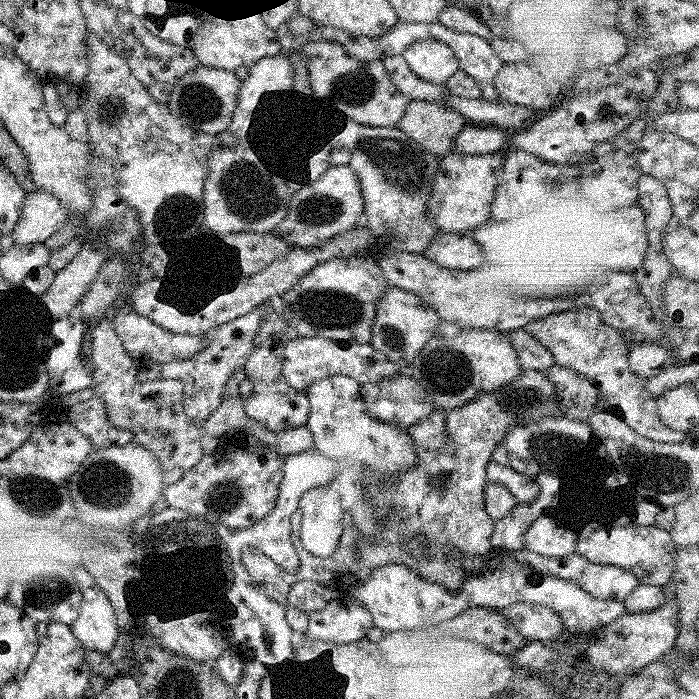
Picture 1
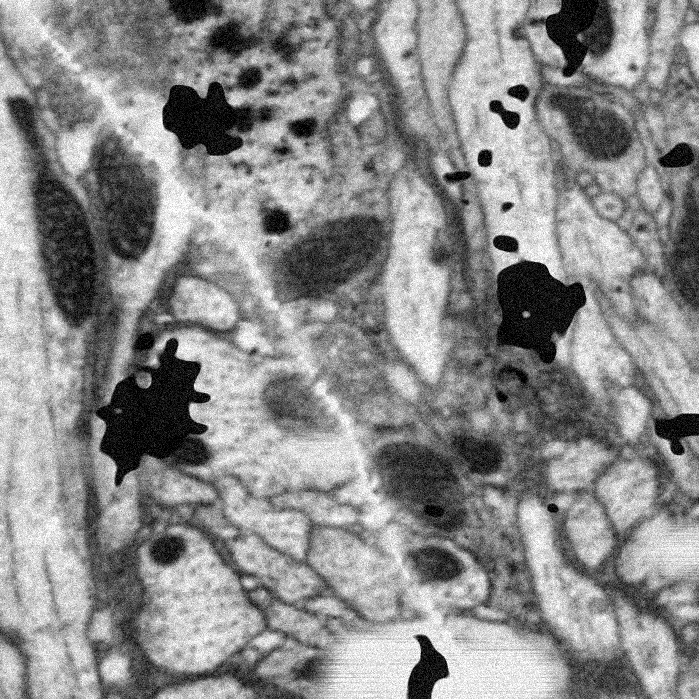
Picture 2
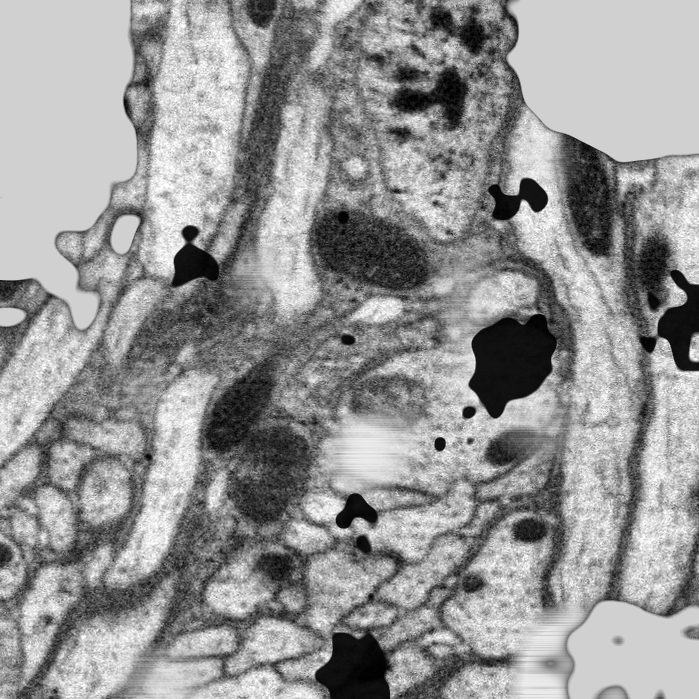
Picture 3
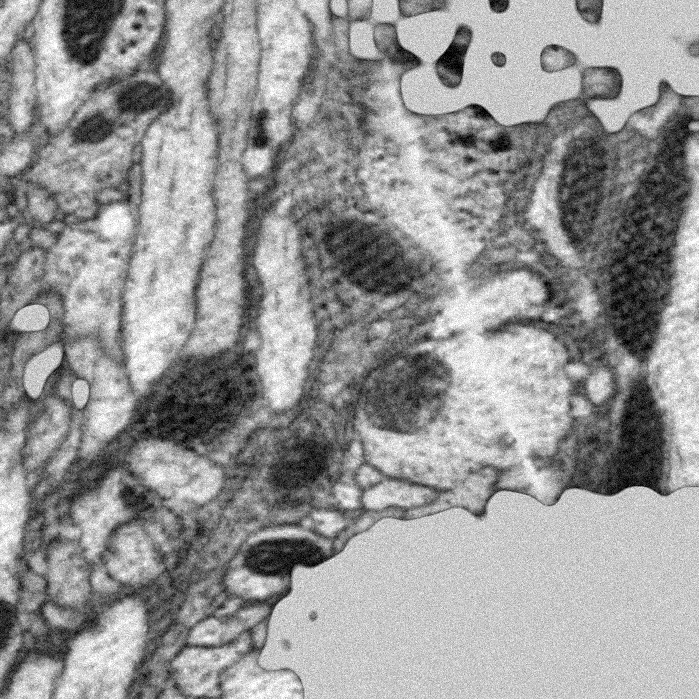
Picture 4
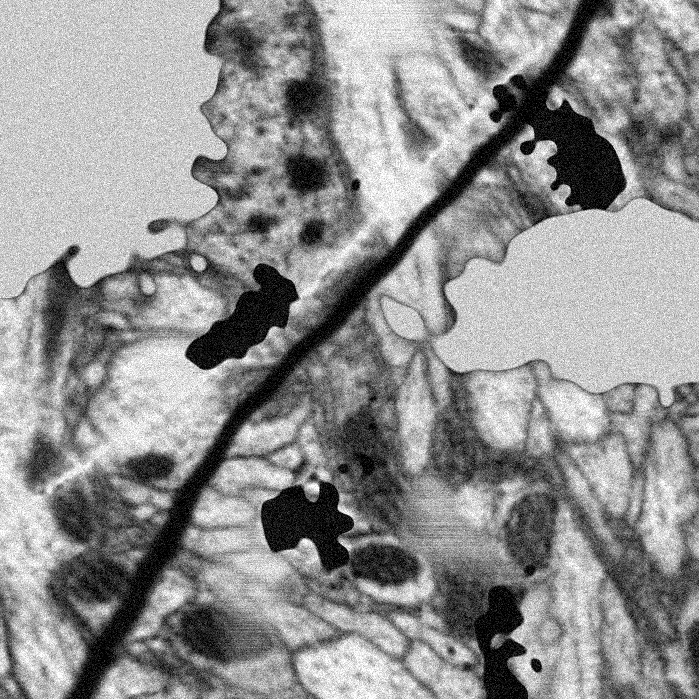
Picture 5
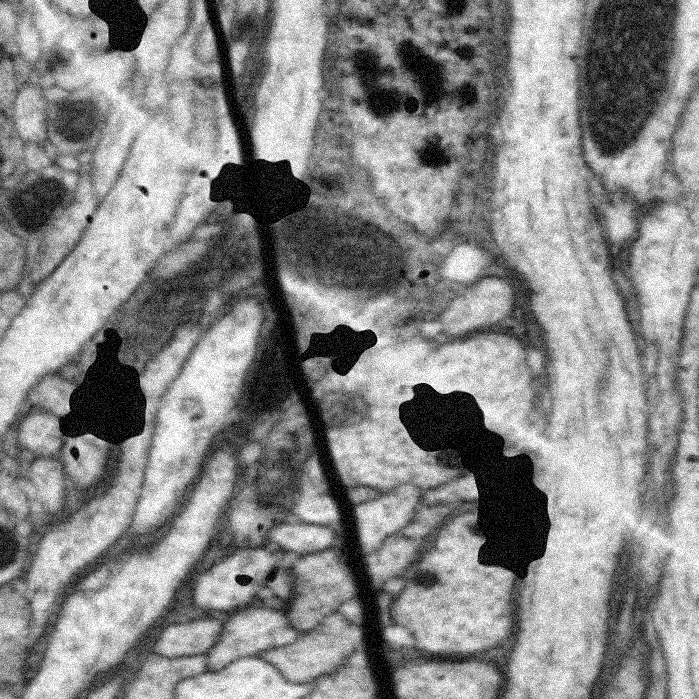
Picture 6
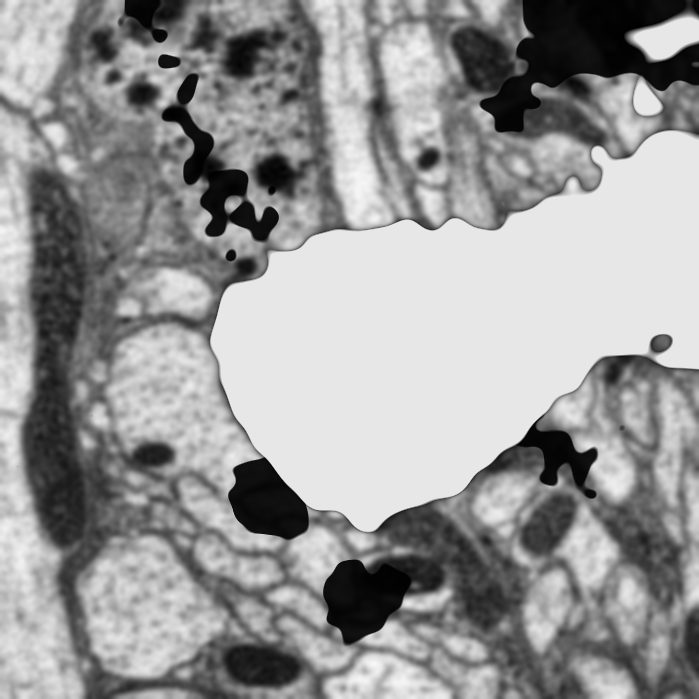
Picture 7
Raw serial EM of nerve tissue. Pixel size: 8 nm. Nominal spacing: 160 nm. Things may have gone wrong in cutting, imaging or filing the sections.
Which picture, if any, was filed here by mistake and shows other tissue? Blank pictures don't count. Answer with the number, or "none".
1

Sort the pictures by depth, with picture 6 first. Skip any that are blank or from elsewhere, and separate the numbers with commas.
6, 3, 2, 4, 7, 5

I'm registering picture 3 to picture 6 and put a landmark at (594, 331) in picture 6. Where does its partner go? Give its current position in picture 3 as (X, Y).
(608, 324)

